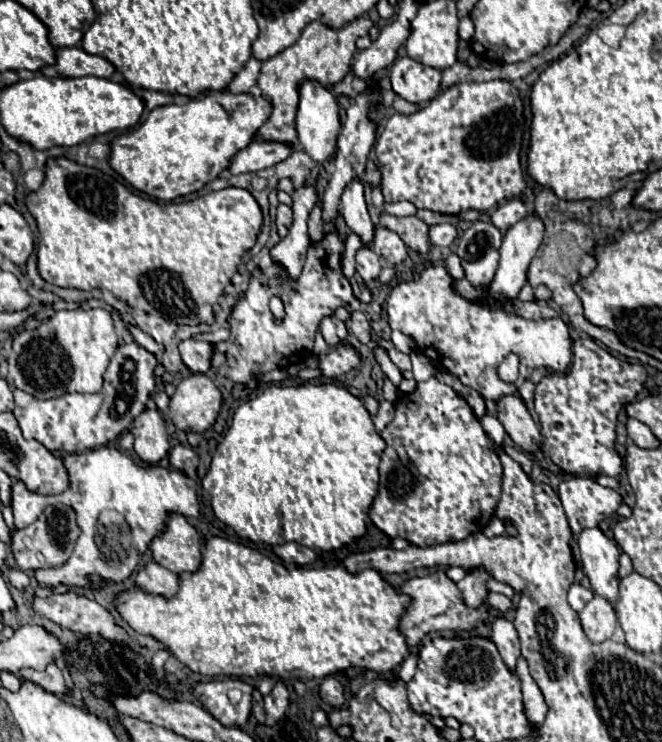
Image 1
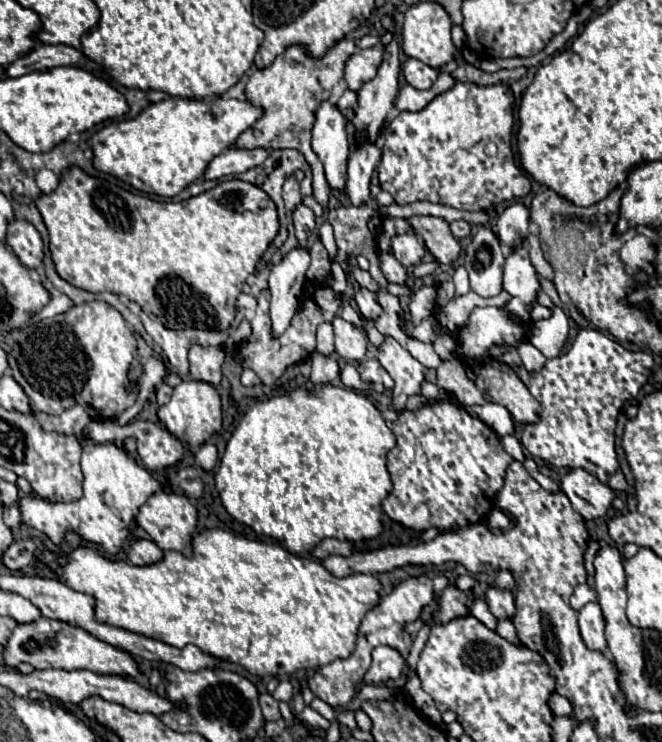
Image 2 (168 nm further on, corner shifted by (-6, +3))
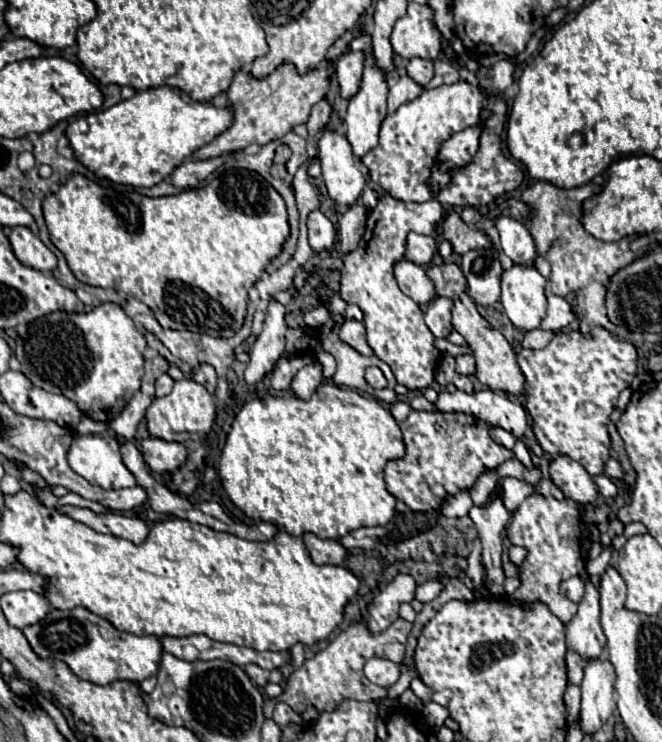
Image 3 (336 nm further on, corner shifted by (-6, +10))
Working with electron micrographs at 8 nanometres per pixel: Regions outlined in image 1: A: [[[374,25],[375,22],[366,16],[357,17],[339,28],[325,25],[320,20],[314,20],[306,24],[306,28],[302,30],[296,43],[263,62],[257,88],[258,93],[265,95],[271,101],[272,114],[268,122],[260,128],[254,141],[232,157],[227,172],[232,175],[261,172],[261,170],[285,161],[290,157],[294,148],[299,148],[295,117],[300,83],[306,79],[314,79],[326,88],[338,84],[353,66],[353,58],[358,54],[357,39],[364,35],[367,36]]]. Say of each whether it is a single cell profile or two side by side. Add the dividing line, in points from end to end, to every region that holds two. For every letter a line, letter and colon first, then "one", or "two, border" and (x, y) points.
A: two, border (258, 136), (288, 142), (293, 148)

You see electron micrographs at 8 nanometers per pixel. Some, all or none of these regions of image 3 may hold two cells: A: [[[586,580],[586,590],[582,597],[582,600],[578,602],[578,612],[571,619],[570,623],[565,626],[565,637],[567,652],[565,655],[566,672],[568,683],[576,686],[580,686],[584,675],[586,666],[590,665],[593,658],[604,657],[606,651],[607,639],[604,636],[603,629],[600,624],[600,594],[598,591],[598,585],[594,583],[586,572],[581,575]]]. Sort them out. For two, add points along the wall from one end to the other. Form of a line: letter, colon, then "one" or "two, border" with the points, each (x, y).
A: two, border (567, 648), (569, 647), (582, 656), (592, 659)

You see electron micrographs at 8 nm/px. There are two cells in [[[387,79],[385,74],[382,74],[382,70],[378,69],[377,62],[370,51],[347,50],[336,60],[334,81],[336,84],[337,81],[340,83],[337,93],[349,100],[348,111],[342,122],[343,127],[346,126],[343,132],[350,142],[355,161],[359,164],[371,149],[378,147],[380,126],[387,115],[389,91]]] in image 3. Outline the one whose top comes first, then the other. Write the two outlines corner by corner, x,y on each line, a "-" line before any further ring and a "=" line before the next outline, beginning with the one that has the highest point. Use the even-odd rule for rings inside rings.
347,50
335,63
334,81
340,83
337,93
350,100
359,91
362,83
366,54
364,51
=
368,51
365,54
366,60
360,89
349,100
348,111
344,117
344,122
342,122
343,127
346,126
346,130
343,129
343,132
350,142
355,161
359,164
371,149
378,147
380,126
382,126
382,121
387,115
387,95
389,91
388,78
385,74
382,74
382,70
378,69
373,53

